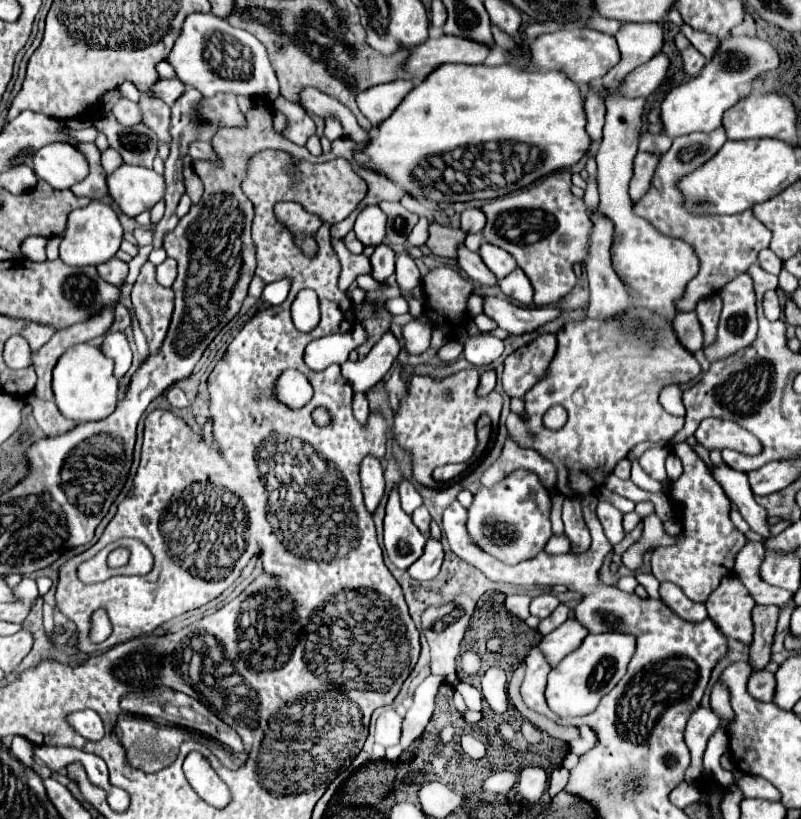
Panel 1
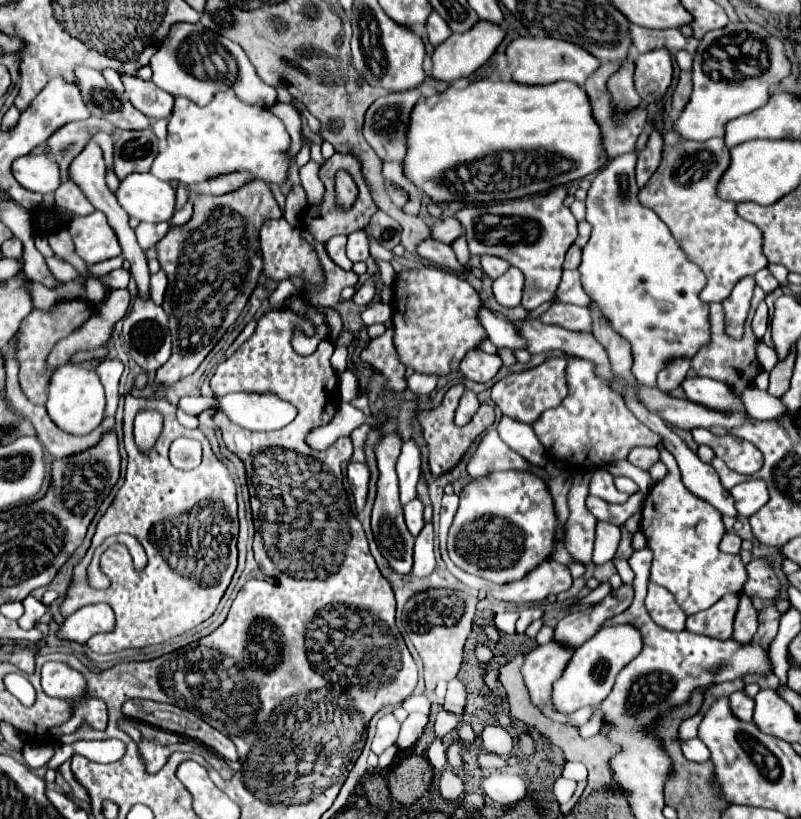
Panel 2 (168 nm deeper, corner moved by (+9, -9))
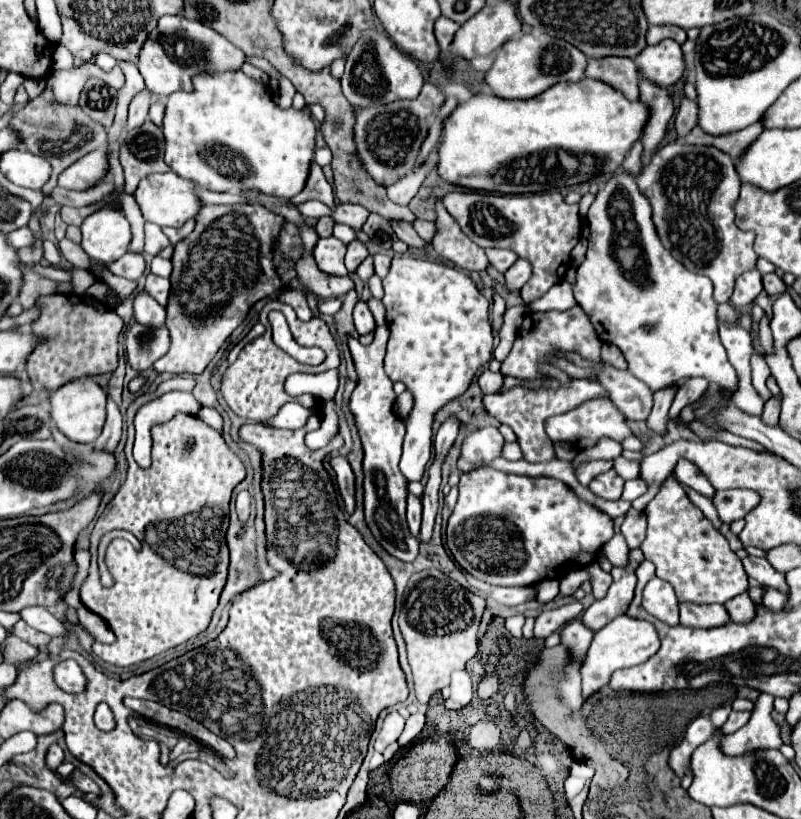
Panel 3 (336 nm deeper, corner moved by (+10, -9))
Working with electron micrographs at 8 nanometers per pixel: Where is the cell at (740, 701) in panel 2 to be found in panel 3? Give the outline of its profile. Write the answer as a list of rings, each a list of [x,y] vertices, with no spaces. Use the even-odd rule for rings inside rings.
[[[733,710],[733,712],[729,714],[729,720],[721,726],[721,730],[727,732],[727,734],[731,734],[731,732],[739,730],[741,726],[745,726],[747,720],[749,720],[749,712],[735,712],[735,710]]]

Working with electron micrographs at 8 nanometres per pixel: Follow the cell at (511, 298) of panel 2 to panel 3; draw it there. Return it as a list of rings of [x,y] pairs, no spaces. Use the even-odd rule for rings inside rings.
[[[517,260],[505,272],[505,286],[509,292],[519,292],[529,278],[531,278],[531,264],[527,260]]]

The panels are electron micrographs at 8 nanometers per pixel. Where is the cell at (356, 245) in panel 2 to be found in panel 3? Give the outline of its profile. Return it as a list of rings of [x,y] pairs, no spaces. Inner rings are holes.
[[[353,240],[351,244],[347,244],[347,256],[345,256],[345,266],[349,272],[355,272],[355,268],[369,256],[367,246],[361,244],[359,240]]]

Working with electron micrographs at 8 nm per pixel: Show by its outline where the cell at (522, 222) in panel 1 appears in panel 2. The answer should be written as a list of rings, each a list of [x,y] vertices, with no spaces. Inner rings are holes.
[[[552,188],[548,192],[510,200],[504,204],[484,204],[484,206],[466,206],[456,212],[458,222],[466,230],[470,252],[476,256],[494,254],[508,260],[512,266],[520,268],[526,276],[522,306],[534,310],[540,304],[554,298],[556,288],[562,276],[562,262],[566,250],[574,244],[576,218],[570,208],[564,206],[566,188]]]

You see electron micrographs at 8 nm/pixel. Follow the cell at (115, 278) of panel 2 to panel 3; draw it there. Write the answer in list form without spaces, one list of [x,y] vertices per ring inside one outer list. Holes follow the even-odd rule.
[[[127,252],[125,256],[121,256],[119,260],[115,260],[111,264],[111,272],[115,272],[115,276],[123,276],[127,280],[139,280],[143,270],[145,270],[143,256],[131,254],[131,252]]]

